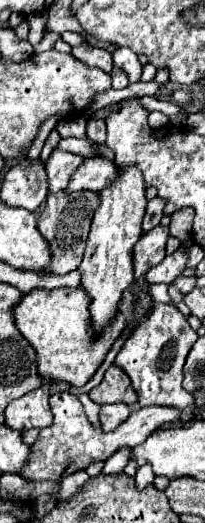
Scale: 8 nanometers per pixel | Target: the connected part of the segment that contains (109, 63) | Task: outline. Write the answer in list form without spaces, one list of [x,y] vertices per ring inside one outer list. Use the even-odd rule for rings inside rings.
[[[79,44],[71,50],[71,56],[75,56],[77,60],[81,60],[83,64],[87,66],[97,66],[105,72],[111,72],[113,68],[113,60],[111,60],[111,54],[107,50],[101,50],[101,48],[93,48],[89,44]]]

